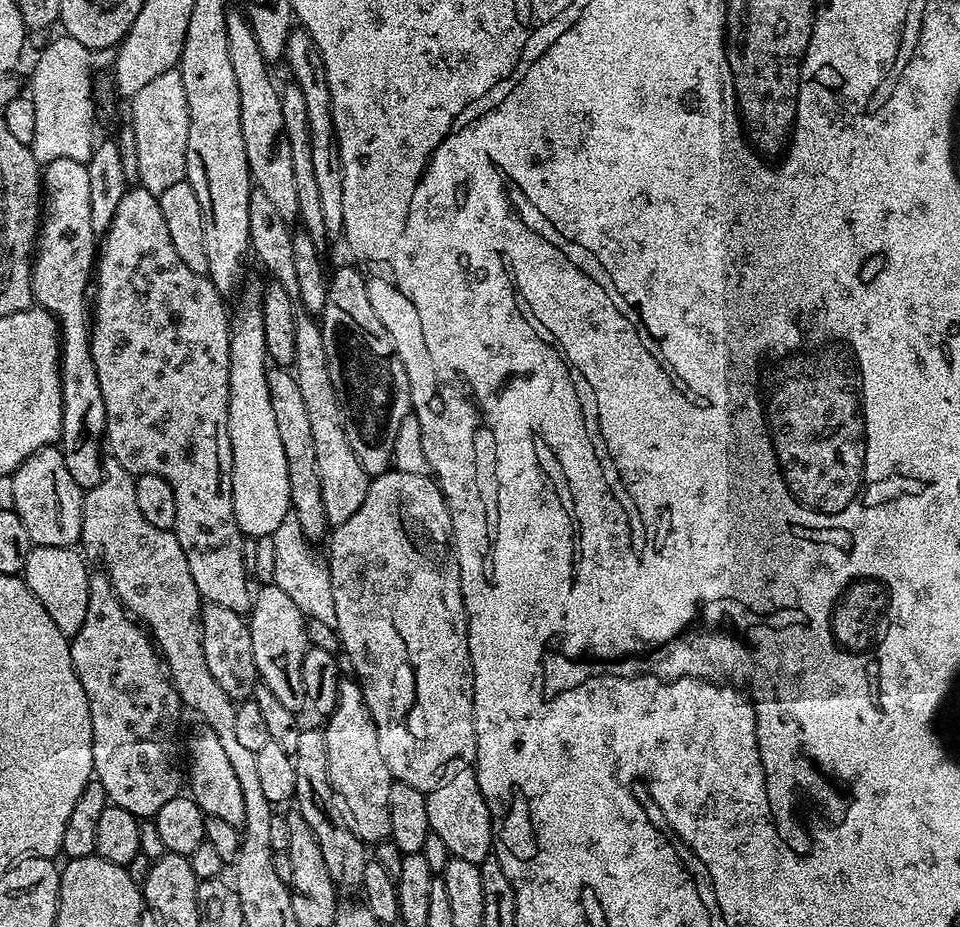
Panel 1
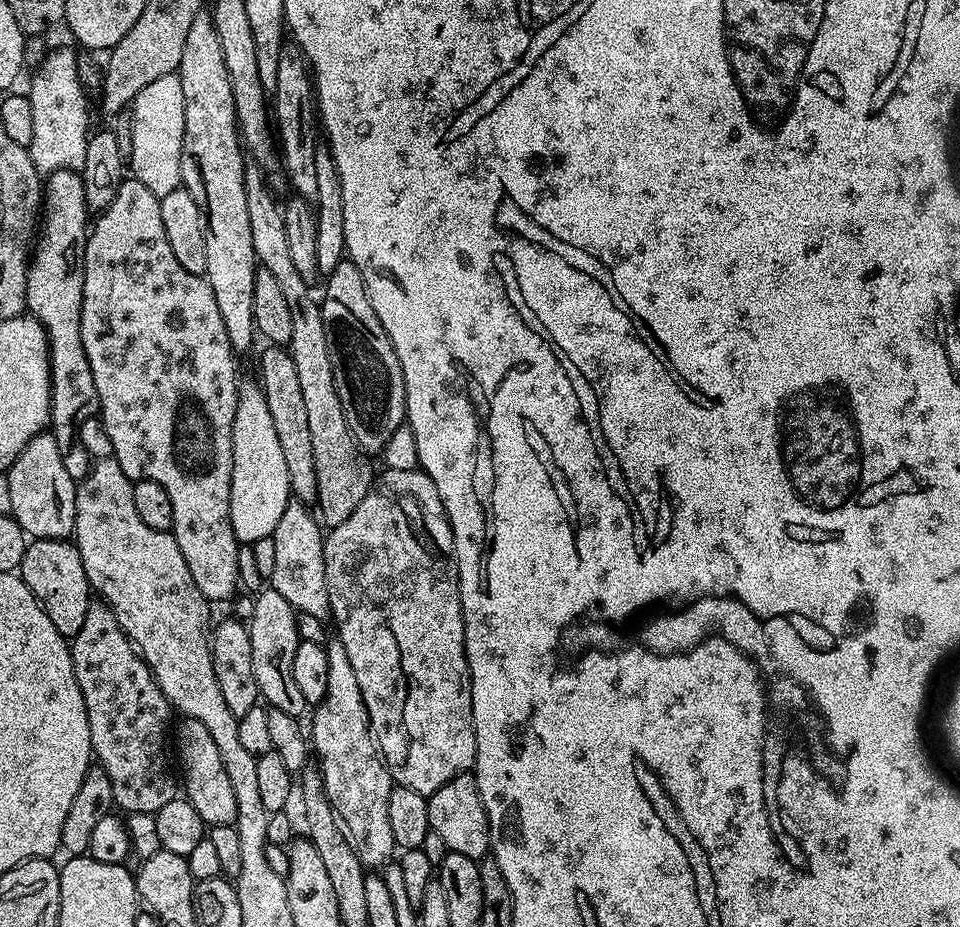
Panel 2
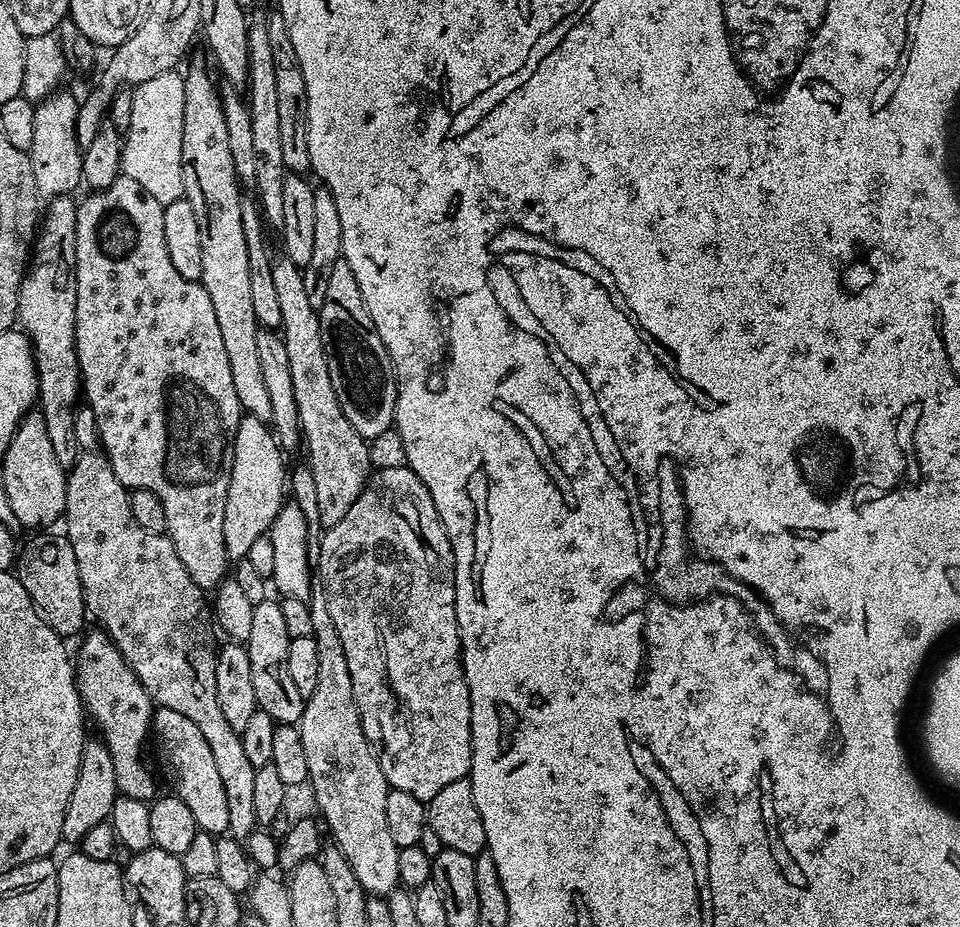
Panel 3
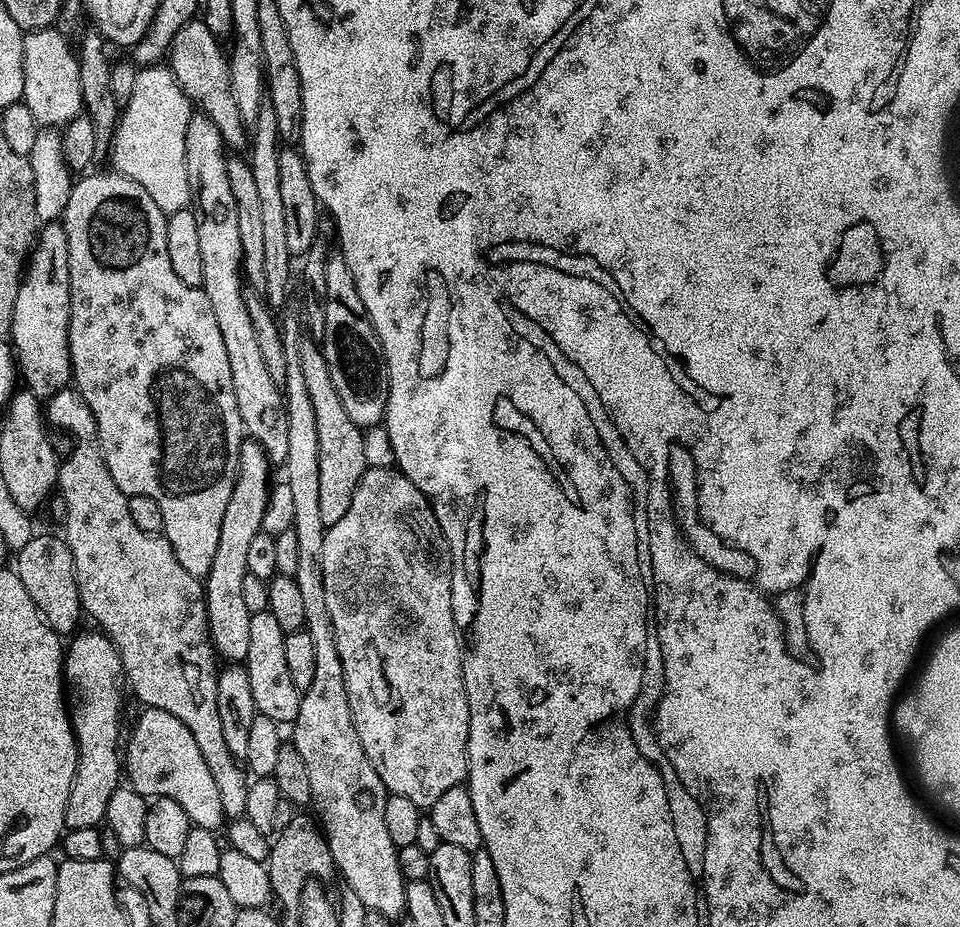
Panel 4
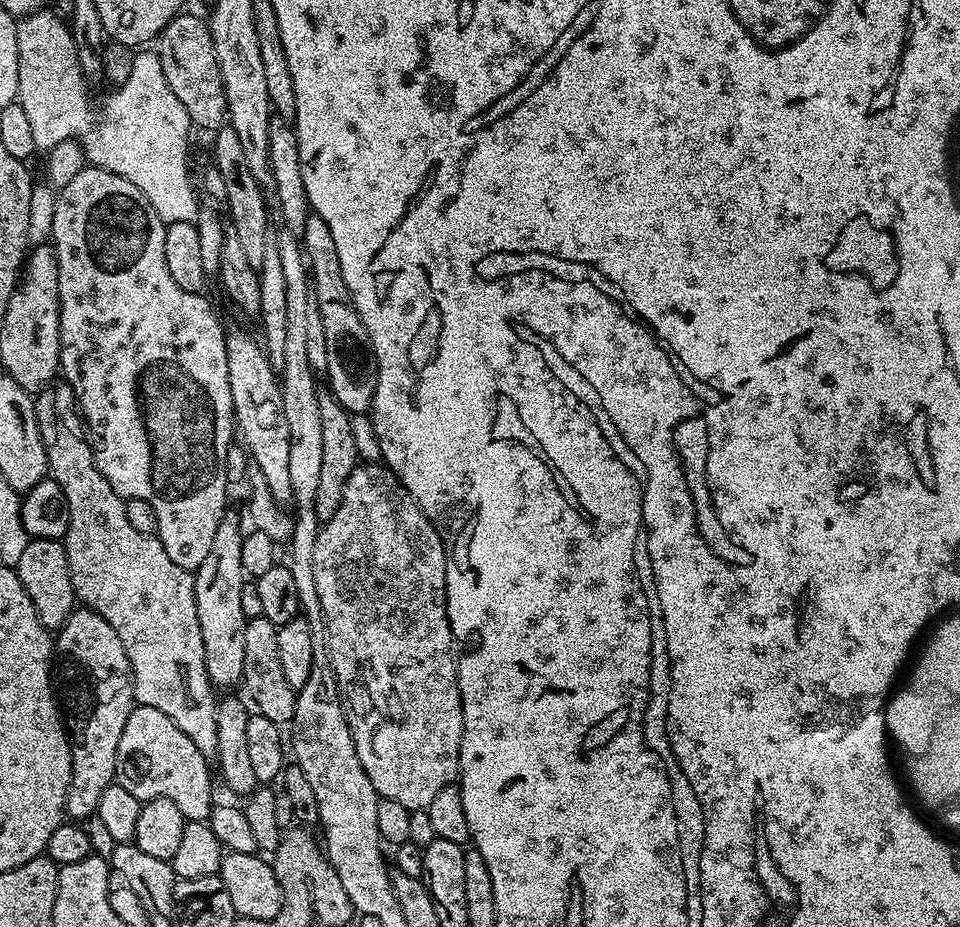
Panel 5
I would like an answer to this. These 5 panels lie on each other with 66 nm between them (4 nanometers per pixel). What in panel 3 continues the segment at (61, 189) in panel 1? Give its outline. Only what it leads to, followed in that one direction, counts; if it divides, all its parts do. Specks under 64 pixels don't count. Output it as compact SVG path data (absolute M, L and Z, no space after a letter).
M71 195L55 196L47 201L42 212L42 223L33 243L30 259L26 265L24 280L20 283L18 298L19 327L32 344L32 353L36 359L36 390L38 393L38 411L44 415L46 434L50 434L50 443L54 445L54 458L65 470L74 466L80 456L82 445L76 437L76 399L82 396L80 381L80 363L76 353L76 205Z

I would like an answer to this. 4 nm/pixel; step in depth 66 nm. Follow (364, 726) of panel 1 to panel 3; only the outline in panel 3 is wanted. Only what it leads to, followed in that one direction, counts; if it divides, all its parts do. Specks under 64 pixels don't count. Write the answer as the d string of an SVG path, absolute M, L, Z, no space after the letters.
M316 586L312 589L310 597L310 615L313 622L313 630L316 637L316 645L318 646L318 687L314 689L314 694L307 697L304 701L304 713L298 725L302 734L302 747L306 749L306 766L308 767L307 783L312 784L312 792L316 795L316 804L320 807L320 812L324 815L324 820L328 823L328 828L332 831L335 847L339 848L340 853L346 858L346 862L350 862L350 866L354 868L354 874L358 877L358 882L362 882L365 892L373 896L387 897L389 894L395 893L400 884L398 878L398 854L400 849L396 847L394 838L390 838L390 826L386 822L386 798L389 794L388 783L382 774L382 766L377 749L374 747L368 735L362 730L362 722L360 721L360 711L354 702L354 686L350 682L350 666L346 666L346 650L342 650L342 638L338 638L338 629L334 626L334 618L330 618L330 610L326 606L326 598L324 597L323 587Z

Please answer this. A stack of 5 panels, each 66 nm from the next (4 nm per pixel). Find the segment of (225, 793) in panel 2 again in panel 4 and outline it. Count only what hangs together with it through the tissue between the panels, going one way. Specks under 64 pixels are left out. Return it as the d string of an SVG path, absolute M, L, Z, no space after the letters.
M145 707L143 711L128 736L128 742L126 736L126 743L122 748L122 772L127 783L145 798L165 796L178 802L178 806L186 810L195 827L220 830L220 827L226 823L222 810L222 797L218 795L218 786L210 774L209 767L206 766L206 758L202 758L202 750L198 750L198 742L194 742L194 734L190 734L190 730L186 730L186 726L182 726L182 722L174 718L174 714L166 714L166 710Z

